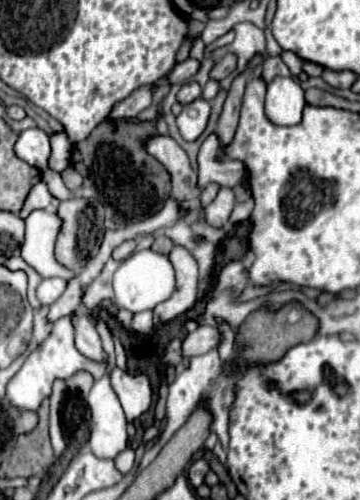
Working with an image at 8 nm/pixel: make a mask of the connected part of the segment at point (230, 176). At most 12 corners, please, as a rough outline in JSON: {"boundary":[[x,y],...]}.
{"boundary":[[215,134],[199,152],[199,186],[219,182],[233,188],[245,168],[235,160],[215,162]]}

